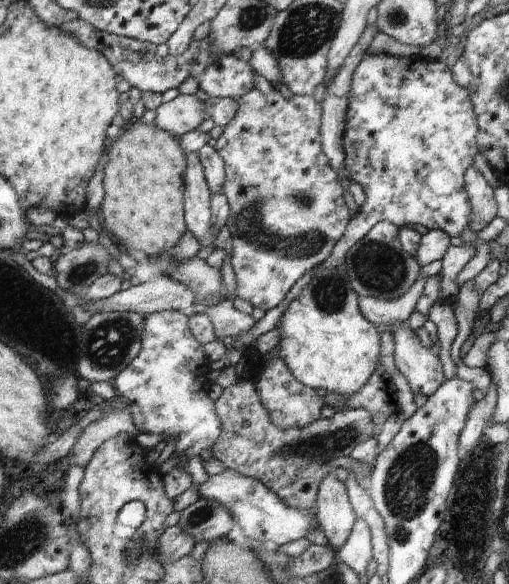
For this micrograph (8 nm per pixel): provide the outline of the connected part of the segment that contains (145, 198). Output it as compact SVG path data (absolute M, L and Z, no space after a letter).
M133 119L124 127L119 139L114 141L110 155L112 161L106 169L108 197L104 203L106 230L148 256L171 254L189 231L185 198L185 173L189 169L189 160L185 148L173 132L158 127L156 123L146 124Z

